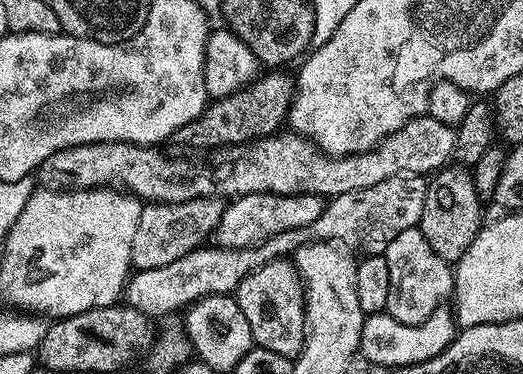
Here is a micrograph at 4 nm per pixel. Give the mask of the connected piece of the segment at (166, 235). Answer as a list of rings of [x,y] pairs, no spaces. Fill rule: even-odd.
[[[190,197],[187,203],[179,201],[154,201],[151,205],[143,206],[140,225],[138,226],[138,237],[134,240],[133,266],[139,271],[144,269],[156,269],[160,265],[168,265],[180,257],[184,257],[190,251],[195,251],[197,247],[203,246],[207,242],[206,234],[213,232],[217,228],[224,210],[223,204],[217,203],[214,197]]]

